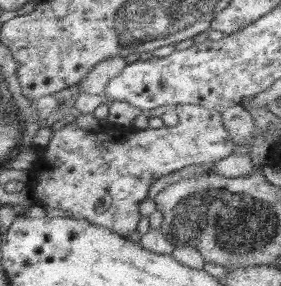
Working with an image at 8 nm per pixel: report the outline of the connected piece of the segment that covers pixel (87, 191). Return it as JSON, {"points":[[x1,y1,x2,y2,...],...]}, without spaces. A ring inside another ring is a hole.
{"points":[[176,105,178,122,175,126,164,125,161,128,137,129,134,126,108,126,99,132,91,132,79,128,71,121,60,130,52,131,49,145,43,148,35,164,37,172,37,184,33,190,36,204,43,207,59,208,63,212,69,212,69,218,88,220,95,226,102,226,115,234,130,237,136,233,137,223,141,217,139,202,147,198,149,187,176,170,181,170,191,165,217,162,227,156,235,154,237,148,245,148,237,145,232,136,223,126,220,112,209,110,197,105]]}

